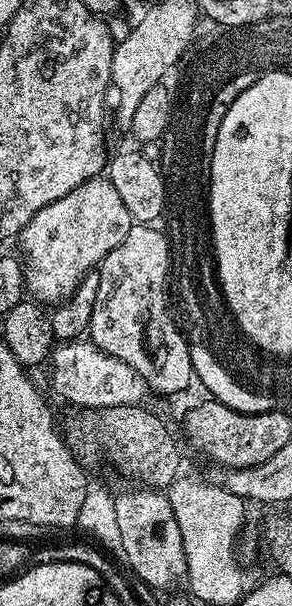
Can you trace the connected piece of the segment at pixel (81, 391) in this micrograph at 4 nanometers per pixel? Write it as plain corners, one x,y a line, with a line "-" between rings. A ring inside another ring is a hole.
88,338
57,343
50,355
51,364
53,390
76,410
140,404
143,396
150,392
147,382
134,366
126,366
120,358
106,354

